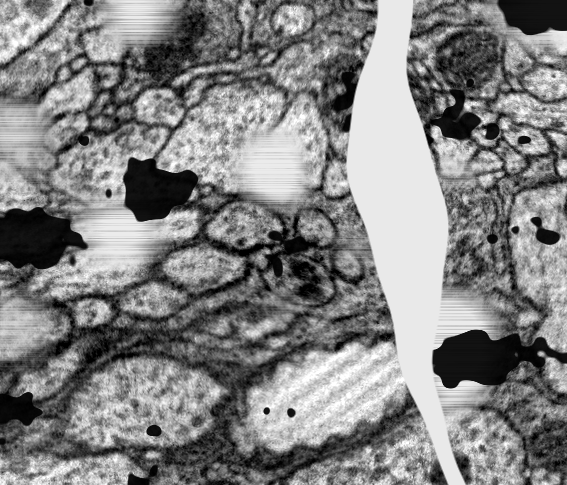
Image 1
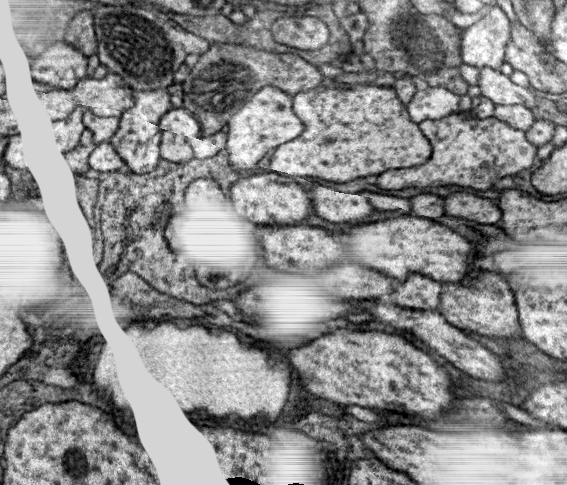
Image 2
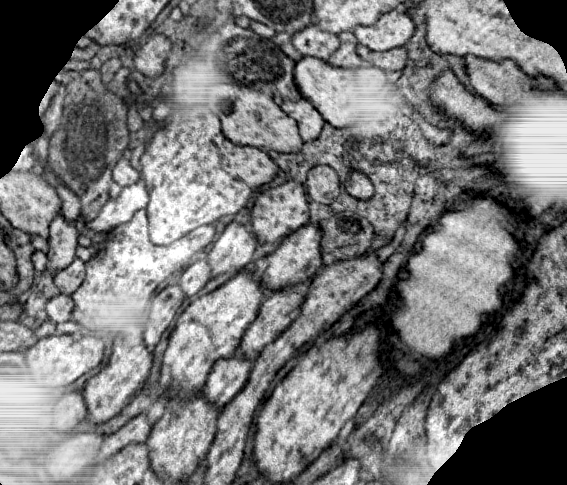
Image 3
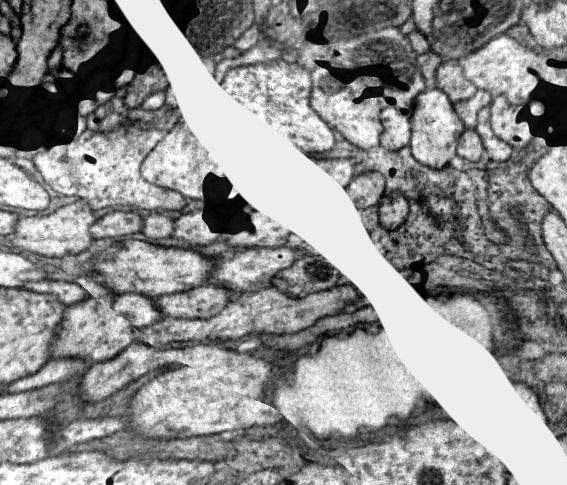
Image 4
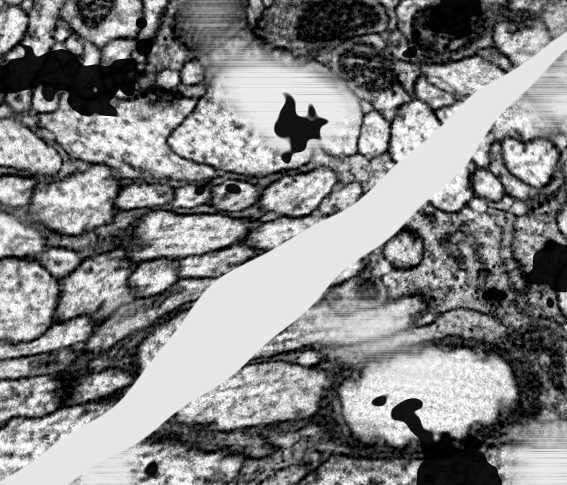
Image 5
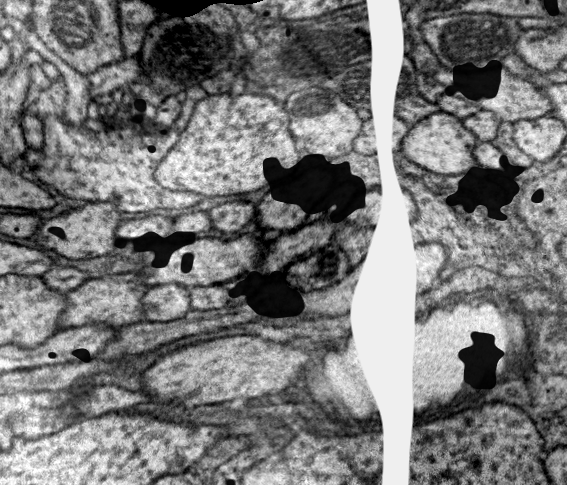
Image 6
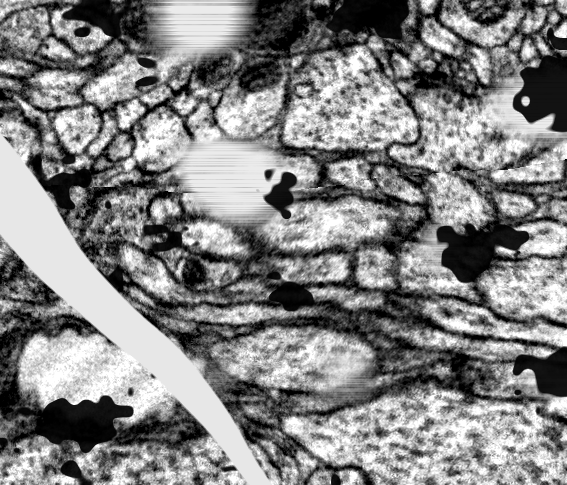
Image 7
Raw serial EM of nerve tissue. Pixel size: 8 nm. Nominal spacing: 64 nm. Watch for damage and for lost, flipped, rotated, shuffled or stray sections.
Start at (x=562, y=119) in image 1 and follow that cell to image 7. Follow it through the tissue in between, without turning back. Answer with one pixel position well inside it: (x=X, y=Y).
(x=131, y=74)

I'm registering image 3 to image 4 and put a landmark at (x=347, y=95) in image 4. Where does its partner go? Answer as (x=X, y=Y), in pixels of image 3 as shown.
(x=245, y=105)

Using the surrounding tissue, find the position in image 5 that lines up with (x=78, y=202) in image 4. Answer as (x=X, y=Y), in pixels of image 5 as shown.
(x=93, y=170)

